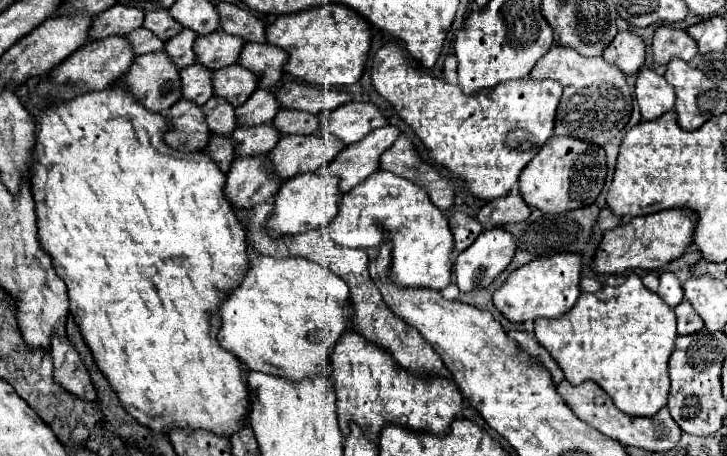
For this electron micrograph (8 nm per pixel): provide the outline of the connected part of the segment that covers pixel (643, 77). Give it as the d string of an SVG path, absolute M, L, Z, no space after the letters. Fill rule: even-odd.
M642 68L636 80L636 100L642 112L642 120L654 120L674 110L674 88L650 68Z

